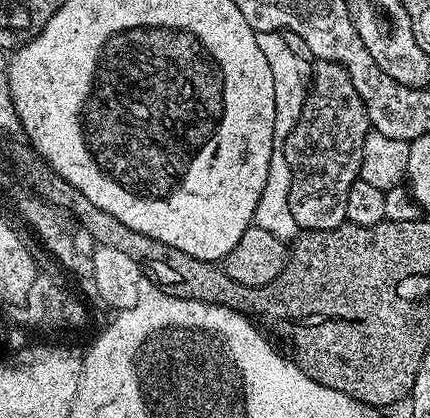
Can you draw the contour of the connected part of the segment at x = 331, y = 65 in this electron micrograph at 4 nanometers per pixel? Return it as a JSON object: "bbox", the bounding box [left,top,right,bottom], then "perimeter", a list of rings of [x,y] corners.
{"bbox":[283,60,370,231],"perimeter":[[[331,60],[314,61],[311,66],[309,94],[299,112],[299,120],[295,128],[291,128],[291,132],[283,138],[287,168],[291,168],[291,216],[295,216],[298,231],[330,230],[346,225],[347,192],[351,184],[355,184],[361,177],[364,142],[370,131],[367,108],[359,92],[355,92],[355,84],[347,68]]]}

